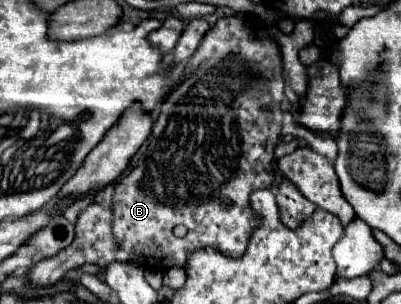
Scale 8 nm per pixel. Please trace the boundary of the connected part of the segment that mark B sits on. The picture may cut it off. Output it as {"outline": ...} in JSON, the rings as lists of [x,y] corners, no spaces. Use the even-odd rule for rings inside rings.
{"outline":[[[237,16],[217,20],[217,24],[205,34],[201,46],[187,62],[185,80],[167,96],[159,108],[157,122],[151,136],[143,142],[139,152],[131,158],[125,172],[115,184],[101,190],[93,202],[79,212],[75,224],[75,240],[53,258],[39,260],[27,272],[33,286],[53,286],[69,270],[83,264],[97,264],[99,268],[111,262],[137,262],[139,266],[185,266],[187,256],[193,250],[205,246],[217,246],[227,256],[239,258],[245,252],[247,240],[259,218],[249,208],[251,192],[269,188],[273,182],[273,148],[279,142],[281,130],[281,102],[283,102],[283,62],[277,42],[261,28],[247,24]],[[271,124],[271,150],[265,128]],[[177,224],[187,226],[187,236],[177,238],[173,228]]]}

